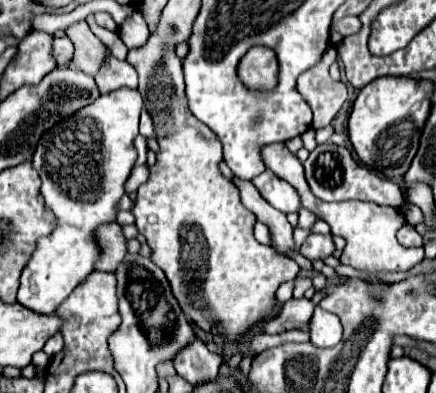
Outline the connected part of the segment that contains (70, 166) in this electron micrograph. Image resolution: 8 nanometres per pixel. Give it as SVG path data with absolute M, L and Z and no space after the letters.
M118 88L114 92L98 96L94 104L88 104L86 108L78 110L70 118L58 122L54 128L44 132L42 138L38 140L38 146L32 156L32 166L42 180L42 196L46 200L46 208L56 214L58 226L50 236L40 238L36 242L36 250L32 252L28 262L32 270L24 270L20 276L16 300L22 306L32 308L34 312L40 312L40 314L52 314L70 296L70 292L78 286L78 282L82 282L86 274L94 270L94 262L98 260L100 250L96 248L92 234L100 224L116 220L116 214L118 214L116 206L118 206L118 200L124 196L124 182L128 180L130 170L134 168L134 162L136 162L136 150L132 142L139 134L142 106L144 102L138 90Z

